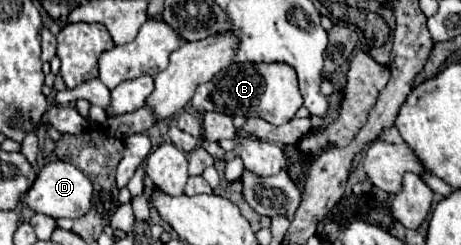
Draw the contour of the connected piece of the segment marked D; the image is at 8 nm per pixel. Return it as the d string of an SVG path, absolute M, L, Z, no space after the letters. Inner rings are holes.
M53 161L49 165L45 165L39 175L37 181L33 183L33 187L27 191L25 195L25 203L35 211L35 213L43 213L49 215L53 219L75 219L85 215L85 211L89 211L89 203L93 197L93 183L89 181L87 175L83 175L75 165L65 163L65 161Z

